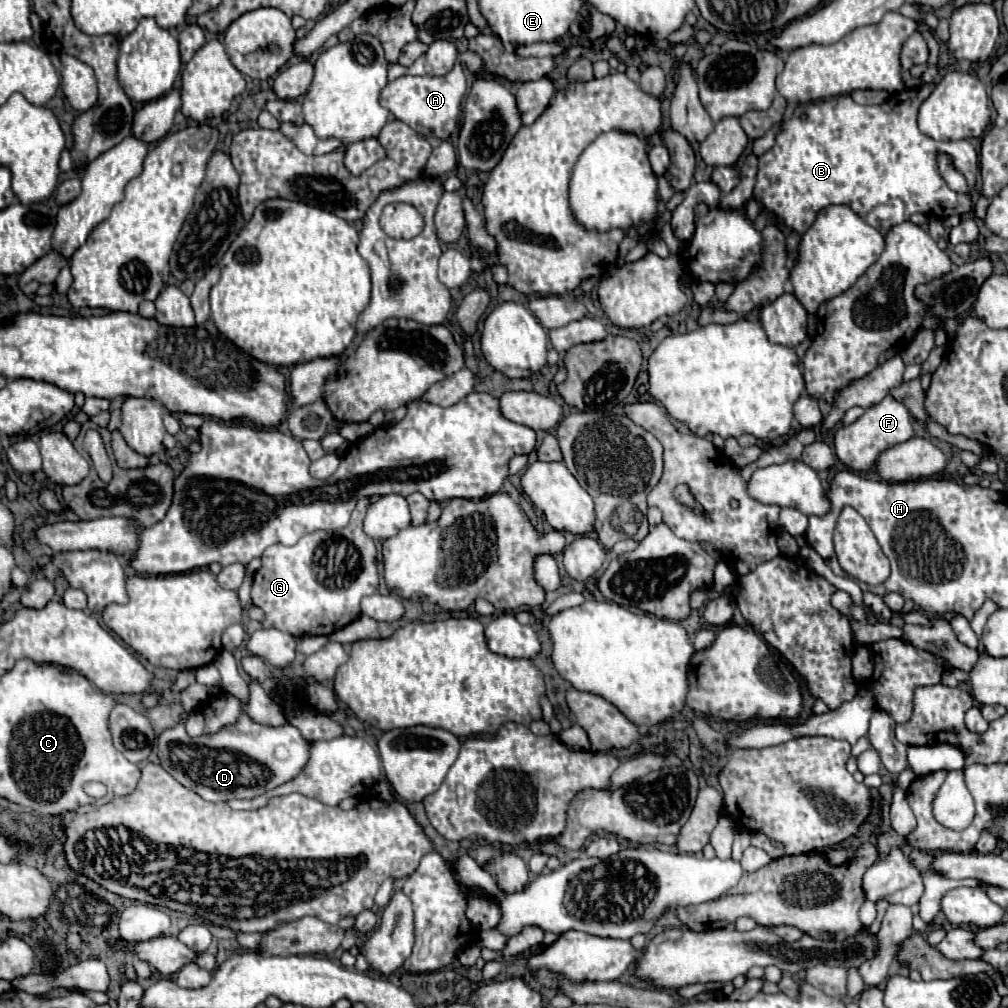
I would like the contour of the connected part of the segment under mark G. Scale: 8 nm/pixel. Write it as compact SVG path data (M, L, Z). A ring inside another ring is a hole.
M360 498L352 518L346 528L336 532L316 532L302 536L294 546L274 544L268 546L262 554L262 566L254 574L252 584L252 602L266 612L266 620L262 622L266 628L286 630L294 636L330 636L332 632L344 628L352 620L360 616L360 600L366 594L376 594L378 590L378 568L376 568L376 546L370 536L362 530L362 520L366 516L366 508L370 498Z

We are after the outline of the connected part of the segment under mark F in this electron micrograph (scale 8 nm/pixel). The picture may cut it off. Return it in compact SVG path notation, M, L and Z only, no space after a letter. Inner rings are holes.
M886 396L882 402L866 408L866 412L852 424L848 426L840 426L834 434L834 452L838 456L838 460L842 464L846 464L852 470L858 472L868 472L876 468L876 460L878 454L894 444L906 442L914 436L912 430L912 416L910 412L904 408L904 404L900 404L898 400L894 400L892 396Z

